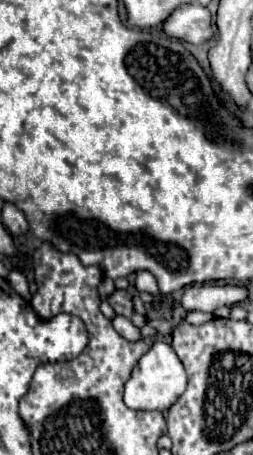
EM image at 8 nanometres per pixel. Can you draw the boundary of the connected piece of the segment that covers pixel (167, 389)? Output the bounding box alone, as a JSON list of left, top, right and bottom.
[124,341,186,411]

